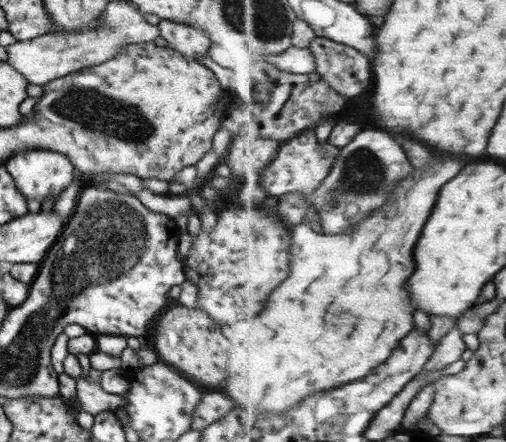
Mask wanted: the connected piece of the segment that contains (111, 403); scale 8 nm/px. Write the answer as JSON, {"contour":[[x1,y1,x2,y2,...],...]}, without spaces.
{"contour":[[92,370,86,377,76,379,77,396,81,409,93,416,103,411,114,411,126,404,123,395,111,394,103,390,101,376,103,373]]}

